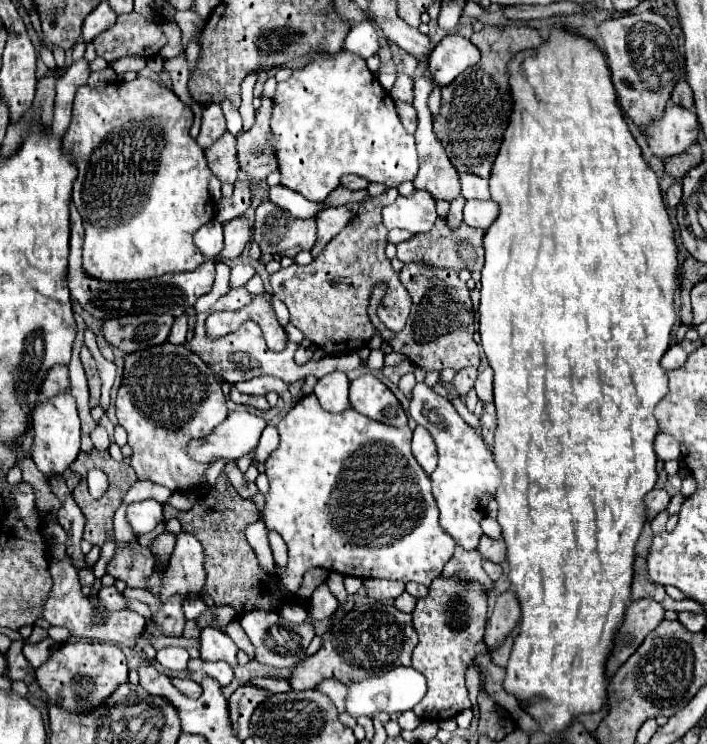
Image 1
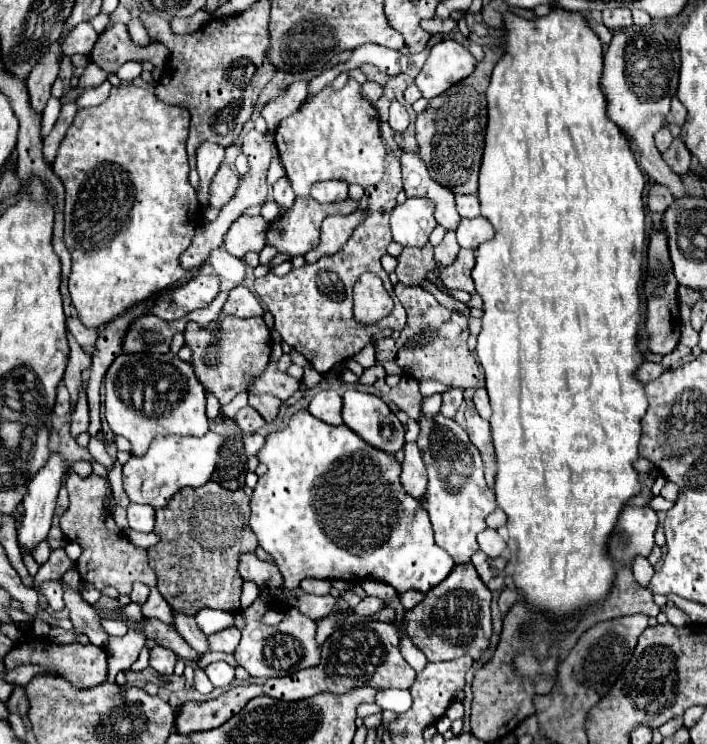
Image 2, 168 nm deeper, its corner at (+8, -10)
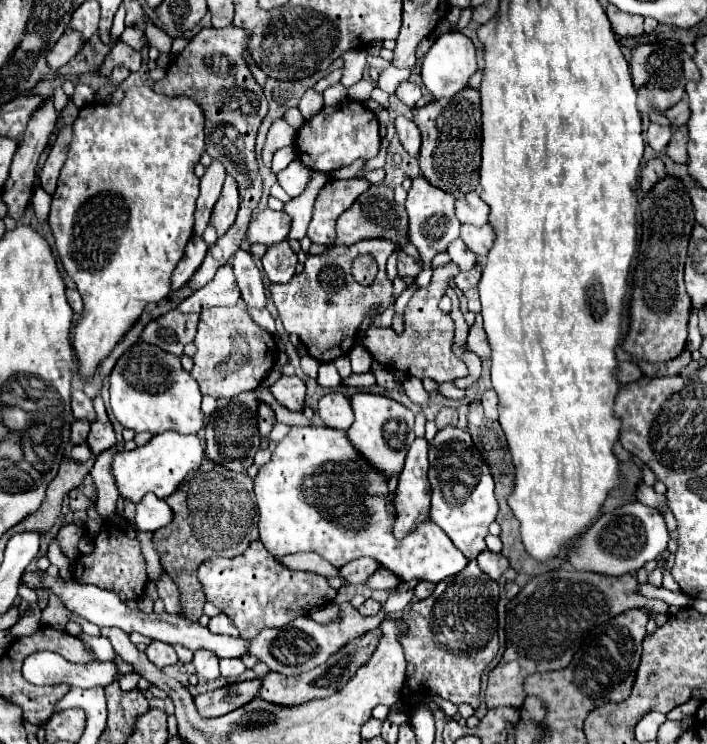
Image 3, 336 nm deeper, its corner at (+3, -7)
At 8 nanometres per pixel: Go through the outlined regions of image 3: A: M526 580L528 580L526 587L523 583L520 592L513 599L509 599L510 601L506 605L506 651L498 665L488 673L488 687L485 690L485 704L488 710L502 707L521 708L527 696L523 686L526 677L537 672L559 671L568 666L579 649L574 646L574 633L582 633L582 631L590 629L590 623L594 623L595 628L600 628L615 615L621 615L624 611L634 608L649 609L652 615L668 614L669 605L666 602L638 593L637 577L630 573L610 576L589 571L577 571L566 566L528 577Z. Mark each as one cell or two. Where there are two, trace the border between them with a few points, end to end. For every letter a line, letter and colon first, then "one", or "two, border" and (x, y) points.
A: one

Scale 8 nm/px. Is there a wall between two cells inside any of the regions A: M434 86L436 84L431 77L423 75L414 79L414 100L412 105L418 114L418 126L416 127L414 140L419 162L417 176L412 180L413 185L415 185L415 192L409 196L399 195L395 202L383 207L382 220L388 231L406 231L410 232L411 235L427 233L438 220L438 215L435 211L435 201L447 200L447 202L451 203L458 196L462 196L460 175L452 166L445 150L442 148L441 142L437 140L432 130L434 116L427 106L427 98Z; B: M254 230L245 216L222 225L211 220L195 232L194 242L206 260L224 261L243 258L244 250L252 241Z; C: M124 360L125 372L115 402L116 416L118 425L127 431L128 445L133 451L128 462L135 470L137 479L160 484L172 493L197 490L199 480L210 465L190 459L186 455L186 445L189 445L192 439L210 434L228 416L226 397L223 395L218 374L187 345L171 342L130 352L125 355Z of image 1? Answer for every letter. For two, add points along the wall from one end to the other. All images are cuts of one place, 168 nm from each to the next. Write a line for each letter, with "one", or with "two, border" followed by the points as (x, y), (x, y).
A: two, border (415, 189), (424, 189), (435, 200)
B: two, border (223, 225), (223, 246), (217, 259)
C: one

